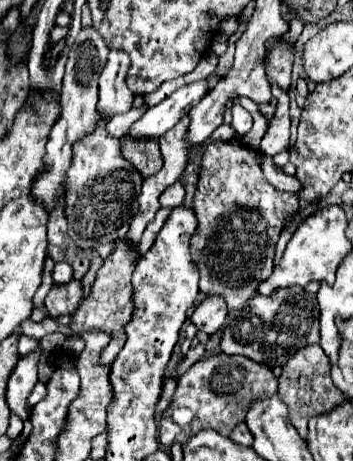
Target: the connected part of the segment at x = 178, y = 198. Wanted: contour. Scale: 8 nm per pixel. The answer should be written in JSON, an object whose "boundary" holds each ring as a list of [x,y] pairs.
{"boundary":[[[176,181],[174,185],[170,185],[162,195],[160,195],[160,205],[162,207],[180,207],[184,201],[184,187],[180,181]]]}

